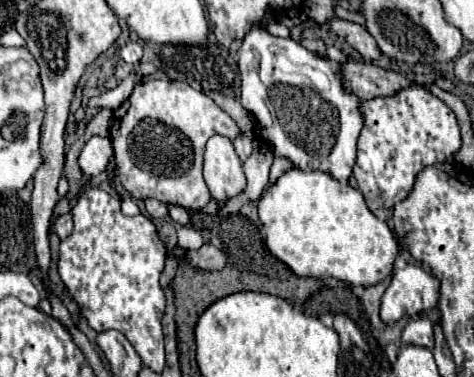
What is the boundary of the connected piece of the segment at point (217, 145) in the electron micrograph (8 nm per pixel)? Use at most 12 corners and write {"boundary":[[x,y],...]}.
{"boundary":[[227,137],[205,147],[203,177],[223,207],[245,189],[243,167]]}

